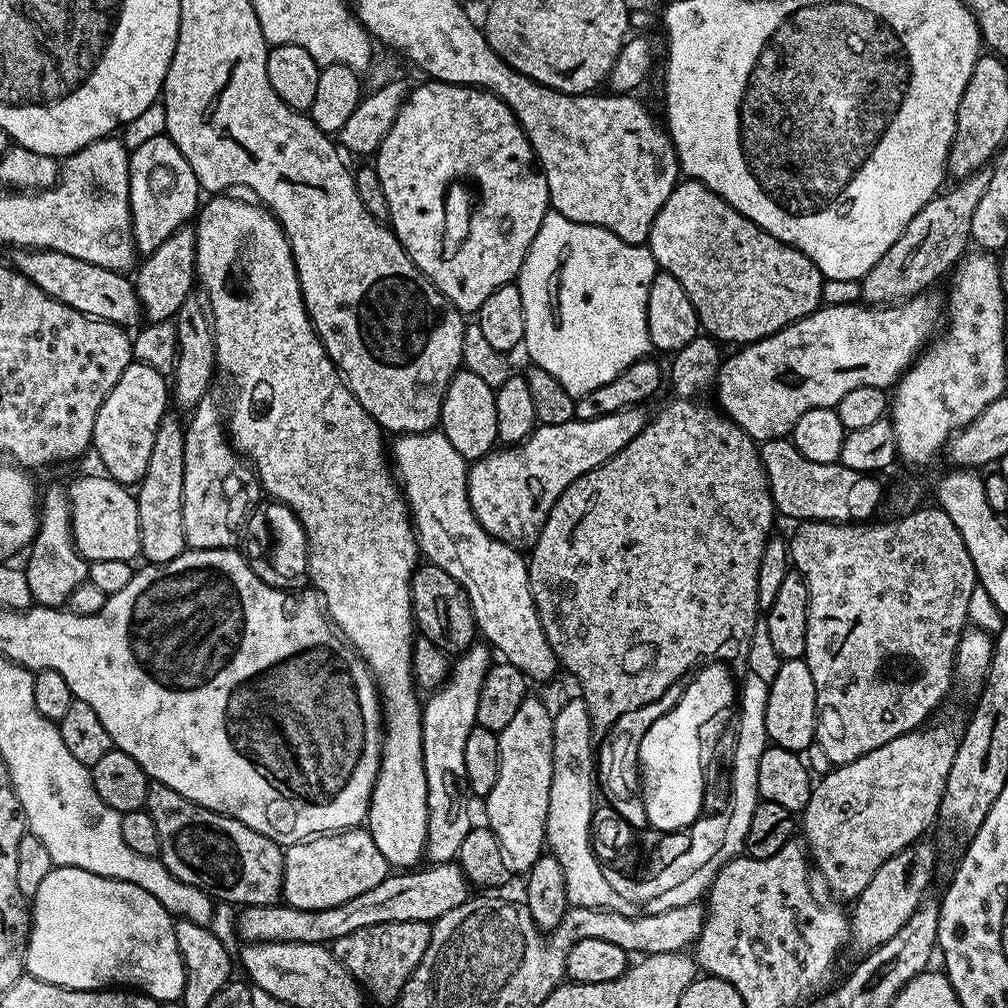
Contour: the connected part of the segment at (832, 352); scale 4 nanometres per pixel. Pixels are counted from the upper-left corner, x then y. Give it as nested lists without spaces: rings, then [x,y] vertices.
[[[936,290],[921,292],[919,296],[911,296],[909,300],[902,304],[894,304],[891,306],[865,306],[863,303],[857,304],[832,304],[829,308],[820,308],[809,311],[807,316],[787,324],[781,332],[776,332],[772,336],[767,336],[765,340],[756,340],[753,344],[745,344],[739,349],[739,352],[733,356],[727,357],[721,363],[720,370],[716,374],[716,382],[714,385],[714,393],[716,392],[715,403],[719,405],[725,416],[734,421],[736,425],[752,437],[757,442],[763,442],[770,439],[782,439],[791,433],[792,427],[798,422],[798,418],[802,418],[802,414],[806,414],[806,410],[814,410],[815,408],[835,408],[838,402],[842,402],[842,397],[849,391],[854,390],[857,386],[878,386],[879,388],[888,390],[895,385],[896,381],[912,367],[917,356],[924,351],[926,345],[937,335],[936,327],[941,327],[942,317],[946,312],[946,304]]]

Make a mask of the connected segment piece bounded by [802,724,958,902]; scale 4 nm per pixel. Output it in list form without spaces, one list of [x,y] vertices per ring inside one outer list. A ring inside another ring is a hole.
[[[948,724],[928,727],[921,726],[914,732],[902,734],[886,742],[886,746],[878,746],[878,750],[862,754],[862,758],[854,758],[854,762],[835,765],[815,781],[810,802],[802,813],[802,840],[815,871],[816,868],[820,871],[825,886],[834,895],[841,896],[836,897],[841,901],[855,901],[862,890],[866,890],[870,878],[878,874],[878,866],[882,866],[882,862],[894,858],[894,854],[909,844],[917,843],[923,837],[920,835],[931,824],[933,827],[937,823],[946,778],[950,774],[950,762],[954,762],[958,732]]]

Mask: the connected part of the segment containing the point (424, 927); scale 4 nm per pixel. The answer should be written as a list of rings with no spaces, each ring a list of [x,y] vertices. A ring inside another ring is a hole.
[[[426,921],[384,922],[343,935],[330,947],[334,958],[342,962],[371,999],[373,996],[380,1004],[395,1005],[410,974],[414,974],[418,962],[422,962],[422,954],[426,954],[426,946],[430,946],[431,933],[432,924]]]

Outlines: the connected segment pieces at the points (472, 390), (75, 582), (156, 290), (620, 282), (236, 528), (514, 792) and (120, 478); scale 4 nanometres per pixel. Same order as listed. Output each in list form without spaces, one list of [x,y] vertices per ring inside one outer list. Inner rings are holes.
[[[466,370],[457,372],[444,395],[438,428],[444,433],[450,446],[454,446],[454,450],[458,450],[458,454],[464,456],[465,461],[475,462],[487,456],[498,444],[498,410],[496,409],[494,389],[486,386],[486,382],[482,382],[482,378],[478,378],[478,374],[470,374]]]
[[[52,484],[42,492],[42,507],[38,512],[36,537],[27,549],[28,561],[22,564],[26,586],[30,586],[33,601],[41,608],[63,609],[70,594],[78,586],[88,583],[88,565],[84,555],[76,548],[72,533],[72,507],[68,501],[68,484]]]
[[[185,226],[179,232],[175,232],[169,240],[162,242],[162,246],[158,246],[158,250],[147,253],[143,257],[142,263],[139,265],[140,273],[134,276],[136,285],[136,294],[140,303],[141,313],[150,321],[172,320],[177,310],[182,306],[182,302],[186,302],[186,298],[193,295],[196,279],[196,230],[195,227]]]
[[[549,210],[542,218],[542,226],[522,262],[518,277],[522,294],[522,310],[526,318],[523,351],[528,351],[528,356],[532,359],[531,363],[535,367],[547,370],[549,374],[553,374],[553,372],[617,372],[622,374],[622,370],[626,370],[626,366],[630,366],[636,360],[645,359],[653,351],[654,347],[647,326],[647,298],[650,297],[650,286],[654,282],[657,271],[656,259],[652,257],[652,252],[645,245],[627,244],[610,230],[582,222],[574,222],[561,212]]]
[[[207,395],[202,402],[198,402],[198,406],[187,417],[184,429],[186,478],[182,481],[182,526],[186,530],[187,547],[202,550],[236,548],[241,543],[258,493],[253,469],[232,447],[226,435],[222,408],[220,412],[212,399],[211,395]]]
[[[529,698],[518,706],[514,719],[506,725],[506,730],[498,733],[500,741],[500,765],[498,766],[498,782],[494,782],[494,790],[483,801],[484,812],[488,815],[487,827],[498,838],[508,859],[508,867],[513,873],[527,874],[546,852],[546,818],[550,806],[550,782],[554,770],[554,730],[552,729],[553,713],[540,700]]]
[[[135,362],[128,364],[126,370],[122,370],[122,378],[114,382],[114,390],[106,394],[98,410],[98,418],[94,422],[92,435],[92,448],[100,455],[100,460],[104,463],[103,471],[107,475],[125,486],[139,485],[146,474],[146,466],[150,466],[150,450],[154,450],[154,434],[158,434],[158,422],[162,422],[169,408],[170,384],[166,377],[158,374],[158,370]]]

